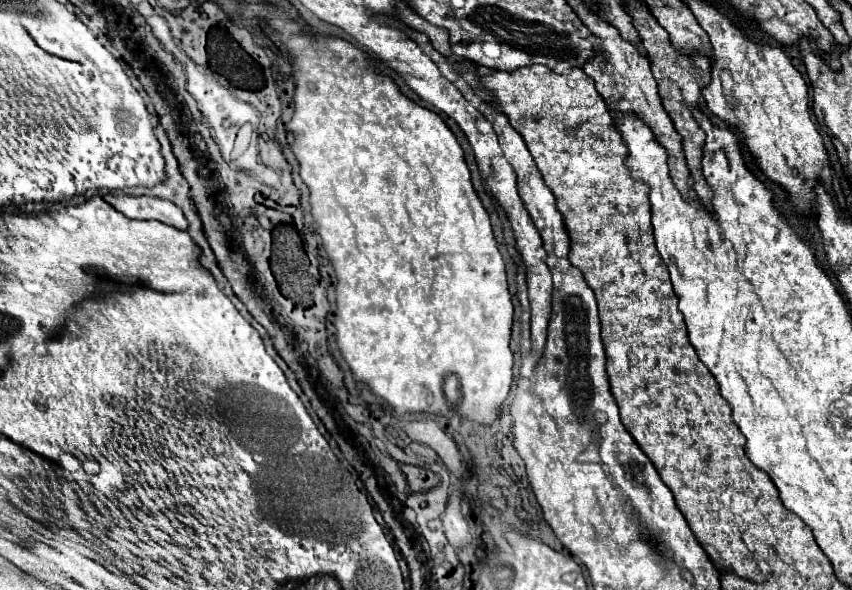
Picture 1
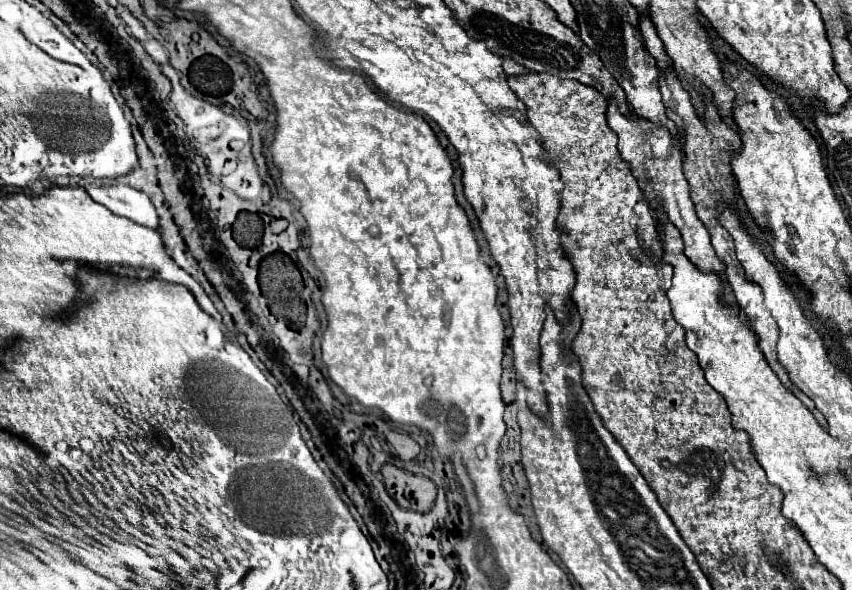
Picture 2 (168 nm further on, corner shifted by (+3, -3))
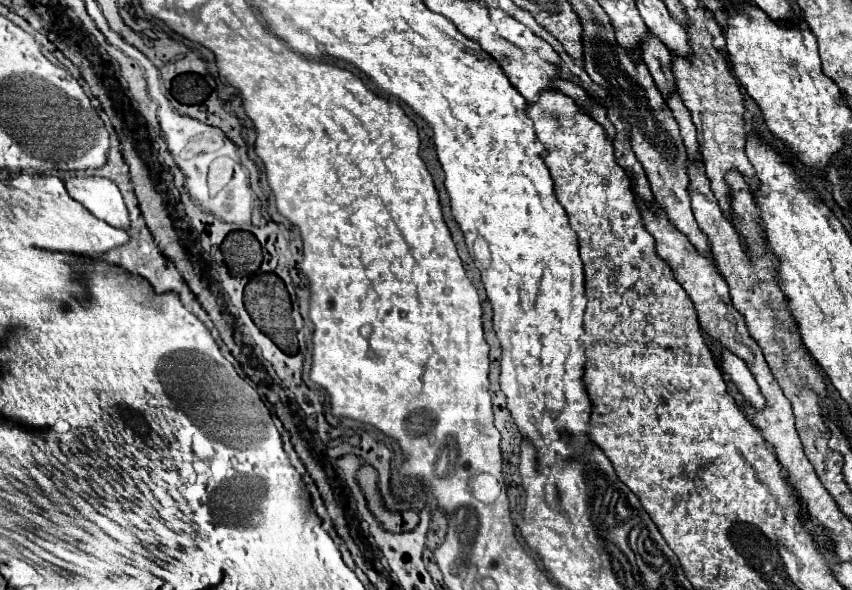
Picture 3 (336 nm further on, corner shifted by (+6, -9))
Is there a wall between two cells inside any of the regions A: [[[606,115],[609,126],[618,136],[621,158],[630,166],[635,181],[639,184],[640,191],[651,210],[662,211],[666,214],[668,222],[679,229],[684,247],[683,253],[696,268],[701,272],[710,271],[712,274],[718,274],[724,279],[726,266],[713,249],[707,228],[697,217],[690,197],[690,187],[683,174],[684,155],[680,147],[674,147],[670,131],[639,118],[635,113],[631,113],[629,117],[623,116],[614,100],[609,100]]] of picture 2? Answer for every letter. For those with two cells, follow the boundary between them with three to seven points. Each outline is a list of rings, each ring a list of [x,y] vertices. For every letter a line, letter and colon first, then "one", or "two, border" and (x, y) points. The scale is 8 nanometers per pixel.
A: one

